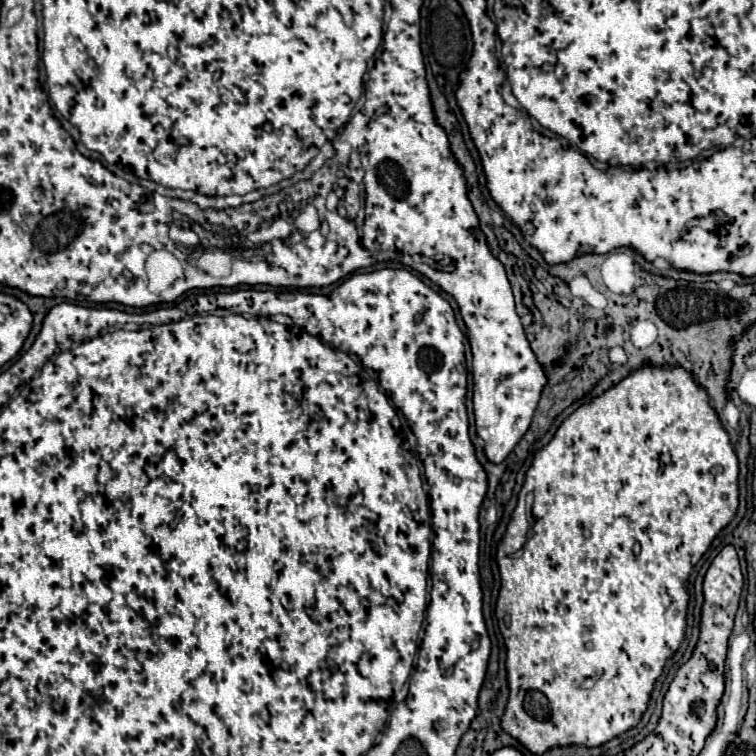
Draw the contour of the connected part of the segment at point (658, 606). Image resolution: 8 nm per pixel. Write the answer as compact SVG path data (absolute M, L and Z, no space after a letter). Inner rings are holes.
M645 362L645 366L633 370L627 378L623 378L619 384L611 386L609 390L605 390L601 396L581 404L571 416L567 416L561 426L557 428L555 436L551 438L551 442L547 446L543 446L541 450L537 450L533 454L533 460L531 460L531 466L525 474L525 482L523 482L523 488L519 492L519 500L517 500L517 506L511 514L511 520L507 524L507 530L505 530L505 536L503 540L499 540L497 544L497 556L495 556L495 562L499 564L499 572L501 572L501 590L499 590L499 596L497 596L497 606L495 606L495 616L497 616L497 624L499 624L499 630L501 630L501 636L505 638L505 646L507 646L507 684L509 684L509 702L505 706L505 712L501 716L501 730L507 732L509 736L513 736L521 746L525 746L531 754L545 754L547 750L555 748L555 746L587 746L587 748L595 748L595 746L601 746L617 736L621 736L623 732L631 730L633 726L639 724L639 720L643 718L643 712L647 710L649 706L649 700L651 700L651 692L655 688L655 680L659 678L659 674L663 672L667 660L679 650L679 646L683 644L685 640L685 628L687 628L687 606L689 606L689 592L687 592L687 582L689 582L689 574L693 570L693 566L699 562L699 558L709 550L711 542L717 538L717 534L735 518L737 514L737 508L739 508L739 462L737 462L737 454L733 450L733 444L729 440L729 434L725 432L711 400L709 400L709 394L705 392L703 386L697 384L697 380L693 378L693 374L689 374L689 370L681 370L681 366L653 366L649 362ZM633 544L639 544L639 556L633 556L631 554L631 546ZM587 680L595 680L593 686L581 686L581 682L587 682Z

